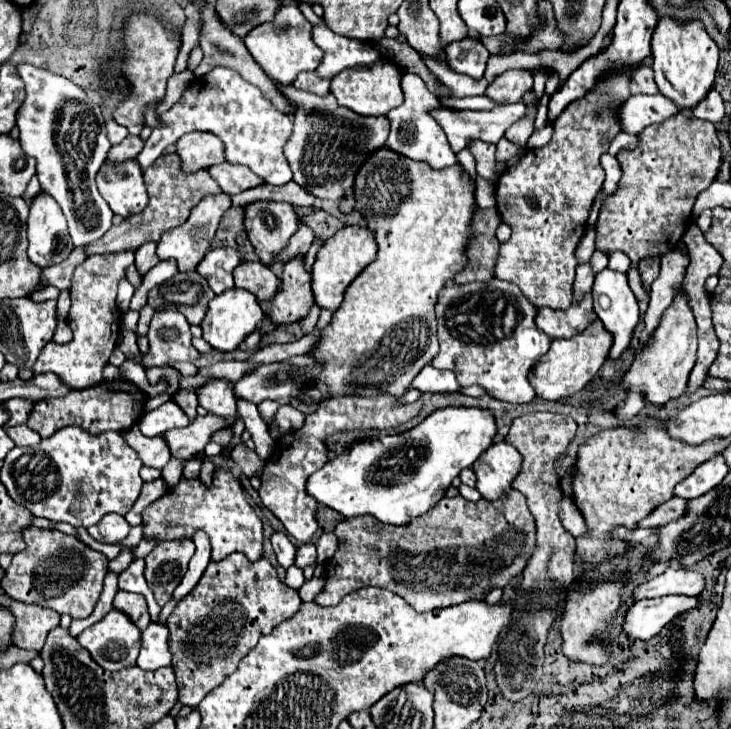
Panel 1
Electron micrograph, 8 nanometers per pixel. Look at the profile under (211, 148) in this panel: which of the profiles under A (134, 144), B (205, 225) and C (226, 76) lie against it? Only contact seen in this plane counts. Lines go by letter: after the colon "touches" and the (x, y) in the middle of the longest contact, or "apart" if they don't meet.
A: apart
B: apart
C: touches (206, 131)

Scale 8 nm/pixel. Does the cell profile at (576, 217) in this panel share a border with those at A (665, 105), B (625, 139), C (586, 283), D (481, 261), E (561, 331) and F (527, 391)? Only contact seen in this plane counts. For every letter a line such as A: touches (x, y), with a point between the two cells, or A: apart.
A: touches (616, 116)
B: touches (611, 140)
C: touches (572, 284)
D: touches (497, 259)
E: touches (553, 308)
F: touches (519, 290)

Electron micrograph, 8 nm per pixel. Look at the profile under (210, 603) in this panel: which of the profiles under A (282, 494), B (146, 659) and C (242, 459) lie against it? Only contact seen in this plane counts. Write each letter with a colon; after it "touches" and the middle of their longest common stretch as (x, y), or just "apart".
A: apart
B: touches (169, 645)
C: apart

